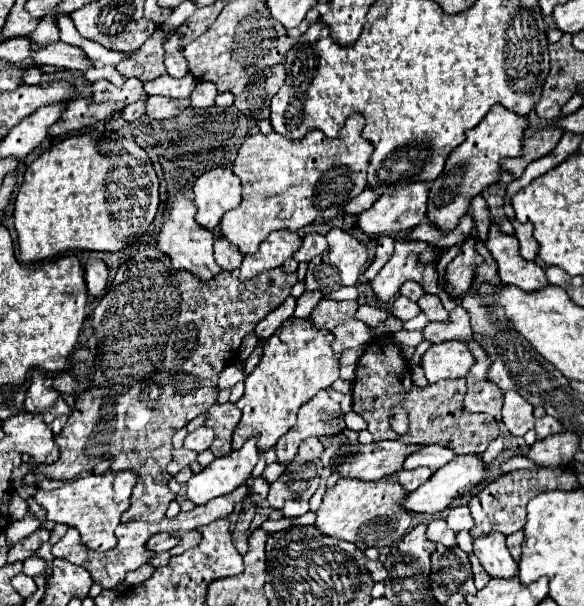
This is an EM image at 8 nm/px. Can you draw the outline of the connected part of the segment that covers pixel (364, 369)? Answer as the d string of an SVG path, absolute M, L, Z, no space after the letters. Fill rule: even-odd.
M381 336L373 342L373 352L365 352L359 360L357 372L355 372L355 382L353 382L353 410L365 418L369 424L369 432L373 434L373 440L399 440L407 444L441 444L451 448L455 454L481 454L497 436L499 436L499 424L495 422L493 416L487 414L475 414L471 416L469 412L463 412L463 392L467 392L465 380L441 380L439 384L431 384L427 388L419 388L411 382L409 366L405 358L401 356L399 346L393 342L391 336ZM395 404L403 404L409 412L409 432L407 436L397 436L391 432L389 426L389 410Z

